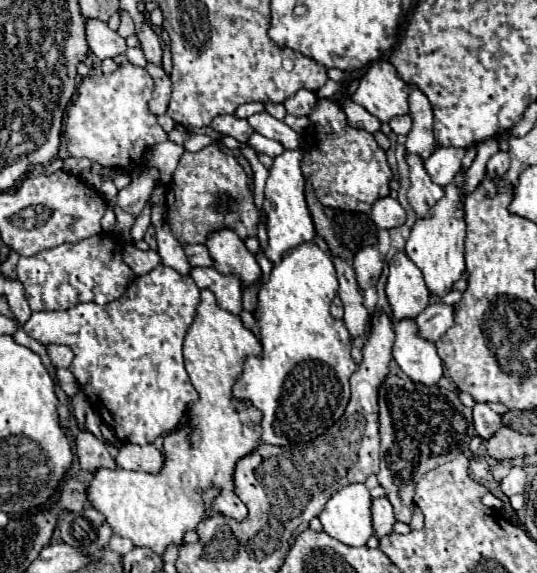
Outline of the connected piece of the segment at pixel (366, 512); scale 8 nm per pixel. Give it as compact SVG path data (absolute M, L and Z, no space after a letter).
M347 484L329 498L319 516L323 530L347 546L365 546L373 536L371 496L365 484Z

